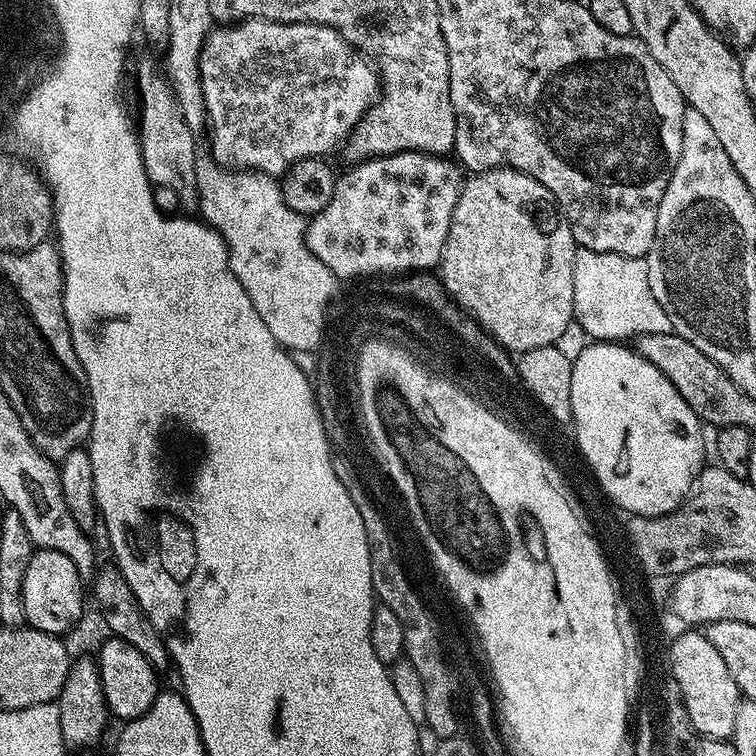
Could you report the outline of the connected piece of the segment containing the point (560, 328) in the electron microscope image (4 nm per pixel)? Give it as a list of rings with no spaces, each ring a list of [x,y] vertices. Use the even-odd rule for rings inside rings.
[[[501,166],[491,168],[489,172],[478,172],[469,175],[463,181],[458,198],[458,206],[454,206],[454,218],[450,218],[450,234],[446,238],[446,246],[442,250],[442,258],[438,265],[438,276],[443,281],[444,289],[452,296],[463,309],[468,312],[509,353],[519,354],[526,350],[538,350],[538,346],[559,345],[560,339],[564,336],[564,331],[568,328],[568,323],[573,323],[574,306],[574,262],[578,245],[576,239],[572,237],[572,231],[564,213],[556,207],[556,200],[538,182],[529,176],[527,172],[520,172],[517,168]]]

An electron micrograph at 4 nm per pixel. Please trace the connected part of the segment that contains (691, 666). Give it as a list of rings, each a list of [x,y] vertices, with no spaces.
[[[700,630],[683,631],[679,637],[672,641],[669,654],[671,665],[676,665],[676,675],[680,677],[680,683],[683,685],[681,698],[685,702],[686,714],[690,714],[690,722],[697,737],[709,740],[729,739],[734,730],[734,722],[738,719],[738,706],[742,697],[734,678],[730,678],[730,670],[726,670],[726,662],[722,659],[722,654],[718,654],[718,650],[714,650],[707,635]]]

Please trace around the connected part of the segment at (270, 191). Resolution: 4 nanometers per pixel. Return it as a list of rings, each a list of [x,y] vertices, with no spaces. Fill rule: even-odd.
[[[201,163],[197,167],[198,209],[200,208],[199,215],[204,223],[210,225],[228,247],[234,278],[242,282],[242,290],[250,294],[250,302],[254,302],[254,310],[258,310],[258,318],[266,322],[270,334],[274,334],[274,338],[283,348],[292,352],[319,349],[326,331],[324,315],[327,314],[328,303],[336,292],[338,278],[330,269],[322,266],[322,262],[318,262],[314,254],[310,254],[310,246],[306,246],[304,237],[305,217],[290,210],[290,206],[286,206],[280,184],[273,177],[261,172],[233,170],[219,163],[216,164]]]

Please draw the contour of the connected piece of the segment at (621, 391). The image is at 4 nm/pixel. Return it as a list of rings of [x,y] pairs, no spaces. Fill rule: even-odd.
[[[592,342],[588,345],[590,345],[589,348],[582,349],[578,354],[575,353],[572,361],[572,377],[570,378],[572,424],[574,425],[574,435],[579,452],[613,504],[624,507],[636,515],[665,516],[666,513],[673,512],[675,508],[680,507],[692,495],[700,479],[700,471],[706,467],[706,460],[704,460],[705,425],[700,417],[694,414],[694,410],[686,402],[686,398],[682,398],[682,394],[678,394],[674,382],[670,382],[670,378],[666,378],[666,374],[662,374],[662,370],[658,370],[658,366],[646,362],[646,358],[639,356],[627,343]]]

